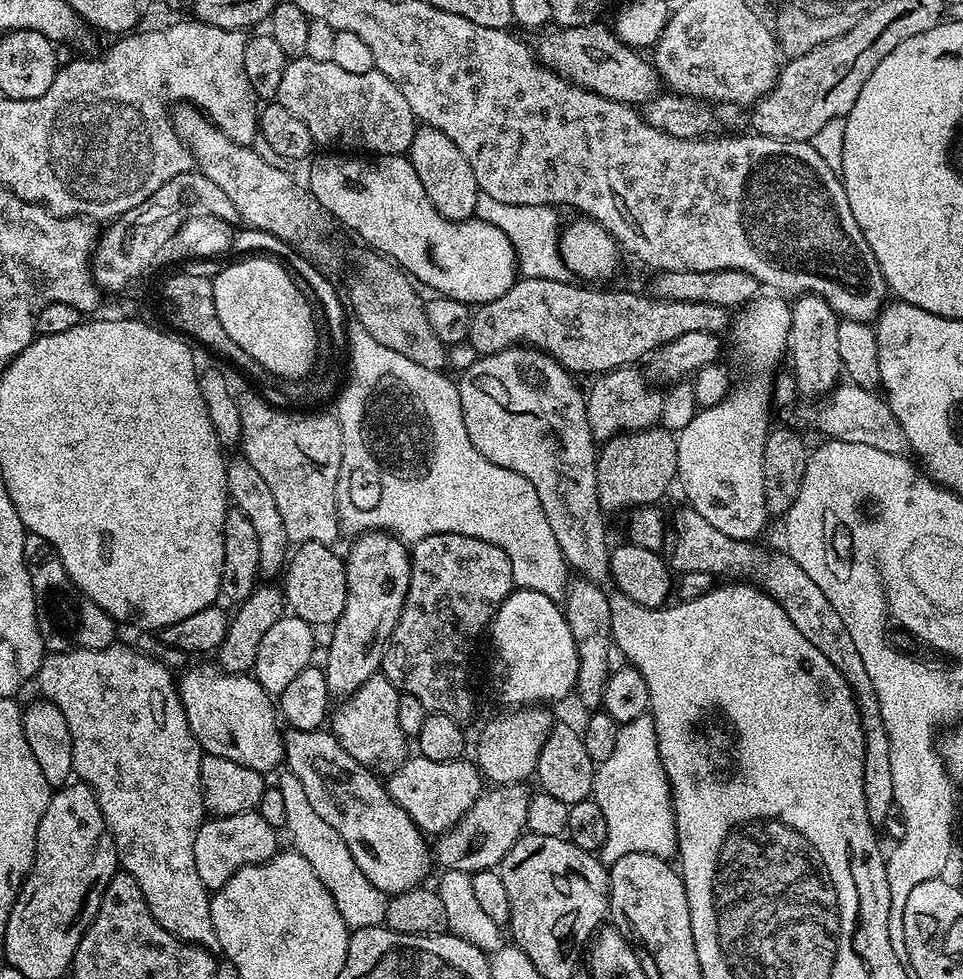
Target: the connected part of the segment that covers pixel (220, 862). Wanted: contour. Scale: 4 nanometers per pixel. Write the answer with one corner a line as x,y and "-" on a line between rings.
256,810
205,819
194,842
194,866
198,866
198,878
202,878
210,890
226,886
228,879
239,868
261,864
275,856
278,851
276,836
277,829
272,828
270,822
266,822
266,818
262,818

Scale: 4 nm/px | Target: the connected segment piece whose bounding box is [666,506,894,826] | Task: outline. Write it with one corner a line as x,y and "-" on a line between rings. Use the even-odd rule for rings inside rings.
691,506
683,507
670,516
670,549
672,548
672,553
667,553
666,559
671,571
676,574
688,571
706,571
716,578
727,578
732,582
747,582
759,588
760,591
767,592
770,598
774,598
774,602
778,602
778,606
782,606
782,610
786,610
786,618
790,618
790,622
794,622
794,627
802,633
802,638
806,638
806,642
813,644
814,650
822,650
822,654
826,654
830,666
834,666
838,670
838,674
842,674
842,678
846,678
852,696
856,700
860,725
864,730
862,782
866,794
866,810
870,814
873,825
880,826
880,823
887,818
888,811
893,811
894,808
894,781
890,771
890,738
886,734
886,726
882,722
878,694
874,694
874,685
870,682
870,674
866,674
866,665
862,663
862,654
858,654
857,648
854,647
854,641
851,640
850,634
842,622
842,617
838,615
838,610
834,610
834,606
830,606
826,594
822,594
821,588
810,579
810,574
806,574
806,570
802,570
802,566
798,566
798,562
794,562
794,558
789,556
787,551
771,552
768,548
759,548
759,543
730,538
726,534
722,534
722,530
714,530
714,526
710,526
710,522
706,522
706,518
702,518
702,514
695,512

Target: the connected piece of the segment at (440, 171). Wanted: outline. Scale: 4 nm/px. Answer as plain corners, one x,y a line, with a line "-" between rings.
417,127
406,155
414,166
414,174
418,174
422,182
422,190
426,190
426,198
430,198
434,210
438,210
442,218
463,222
475,217
478,198
482,193
476,185
474,170
470,170
470,162
466,162
462,150
458,150
458,146
454,146
442,130

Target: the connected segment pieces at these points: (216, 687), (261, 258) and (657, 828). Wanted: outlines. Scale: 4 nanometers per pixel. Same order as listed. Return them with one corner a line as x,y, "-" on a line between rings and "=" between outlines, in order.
215,663
200,664
197,668
189,667
179,677
178,687
180,701
186,710
186,722
190,722
194,738
207,755
230,758
230,762
238,762
238,766
250,766
250,770
261,774
269,774
268,772
272,771
275,773
285,763
284,732
278,719
277,705
273,697
269,696
266,690
262,690
255,676
239,672
223,672
=
256,254
253,257
253,260
228,264
217,276
211,277
214,286
214,310
218,314
218,322
222,322
222,330
226,330
226,334
230,334
230,338
234,338
234,342
238,342
238,346
242,346
242,350
246,350
246,354
250,354
256,364
273,372
281,381
299,381
313,371
312,363
316,360
318,320
314,315
313,303
301,286
294,282
294,278
286,274
279,260
264,254
=
651,715
620,725
618,742
610,758
596,766
591,799
596,800
598,806
602,806
602,814
606,814
606,842
598,853
605,866
618,862
618,858
626,854
654,854
667,861
677,855
672,787
662,766

